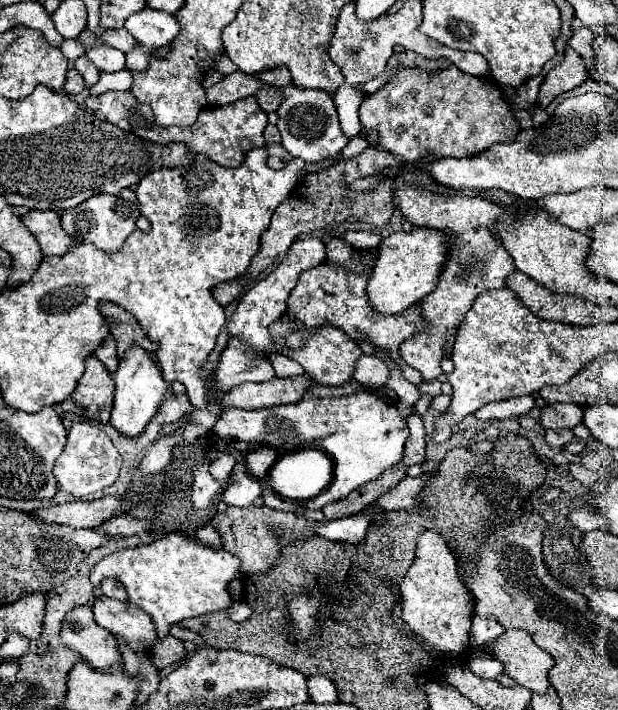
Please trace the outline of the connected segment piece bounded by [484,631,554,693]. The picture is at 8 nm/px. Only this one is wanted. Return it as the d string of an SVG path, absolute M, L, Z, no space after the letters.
M506 631L498 643L490 643L484 651L502 661L506 665L504 673L518 685L532 693L546 693L550 689L548 671L554 659L534 645L526 631Z

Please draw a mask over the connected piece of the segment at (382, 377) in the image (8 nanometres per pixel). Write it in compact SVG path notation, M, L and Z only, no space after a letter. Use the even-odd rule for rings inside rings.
M362 355L358 359L358 363L356 363L352 379L362 383L364 387L378 389L378 387L382 387L388 381L388 377L390 377L390 371L388 371L384 361L380 361L374 355Z

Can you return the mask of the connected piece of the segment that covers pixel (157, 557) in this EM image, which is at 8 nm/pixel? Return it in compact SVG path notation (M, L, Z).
M168 533L154 543L136 545L134 549L120 549L106 555L94 565L90 579L118 579L126 587L128 599L148 611L158 627L158 637L164 639L170 625L180 623L180 619L228 609L232 599L226 587L238 573L240 561L234 553L204 545L182 533Z

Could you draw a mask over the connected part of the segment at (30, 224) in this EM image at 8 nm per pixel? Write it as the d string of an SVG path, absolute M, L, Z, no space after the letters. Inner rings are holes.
M30 211L22 217L24 225L40 243L42 255L66 255L76 241L62 229L56 211Z

